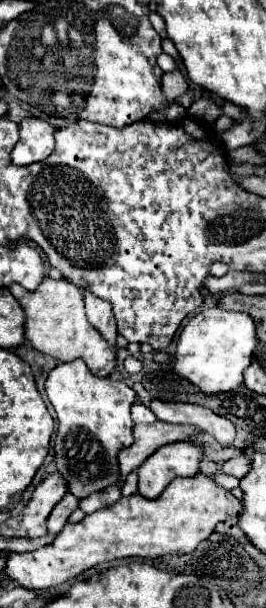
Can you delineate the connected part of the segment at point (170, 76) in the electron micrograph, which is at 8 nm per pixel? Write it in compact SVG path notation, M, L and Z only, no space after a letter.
M177 67L175 71L163 73L163 93L167 101L177 101L185 91L187 91L187 81L185 75L181 73L181 69Z

